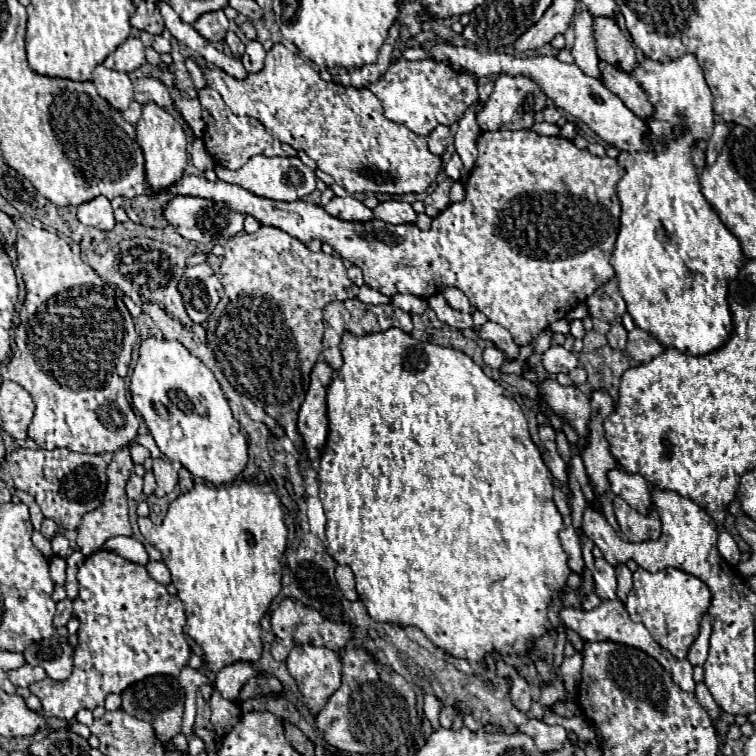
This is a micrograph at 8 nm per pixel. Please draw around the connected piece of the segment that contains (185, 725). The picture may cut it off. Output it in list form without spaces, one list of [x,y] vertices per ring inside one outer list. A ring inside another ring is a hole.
[[[184,667],[182,673],[178,675],[178,681],[186,693],[186,707],[184,707],[184,721],[182,721],[182,733],[190,739],[192,737],[192,725],[194,725],[194,715],[196,715],[196,691],[200,685],[210,683],[200,671],[192,667]]]

